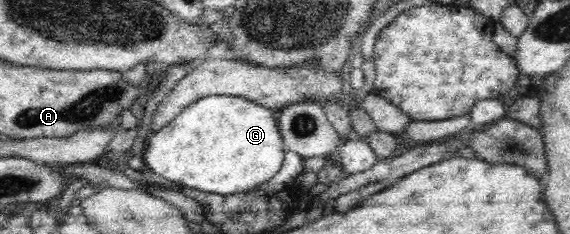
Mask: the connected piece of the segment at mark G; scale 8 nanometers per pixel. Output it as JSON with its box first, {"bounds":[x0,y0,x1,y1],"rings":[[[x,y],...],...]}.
{"bounds":[141,95,286,195],"rings":[[[213,95],[206,96],[196,100],[194,104],[187,106],[177,118],[173,118],[171,122],[163,125],[158,131],[151,133],[149,137],[149,143],[147,144],[147,149],[143,150],[141,153],[143,160],[147,168],[153,170],[158,175],[168,181],[172,181],[183,188],[196,189],[203,192],[215,193],[220,195],[234,195],[237,193],[243,193],[257,189],[260,185],[268,182],[276,176],[282,167],[284,162],[284,154],[286,153],[284,148],[284,142],[281,138],[281,133],[279,132],[278,112],[273,109],[266,108],[261,104],[256,104],[252,100],[243,98],[242,96],[229,96],[229,95]]]}

